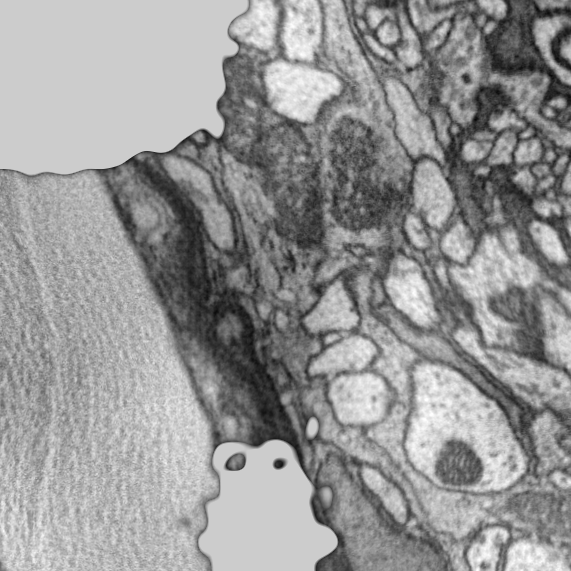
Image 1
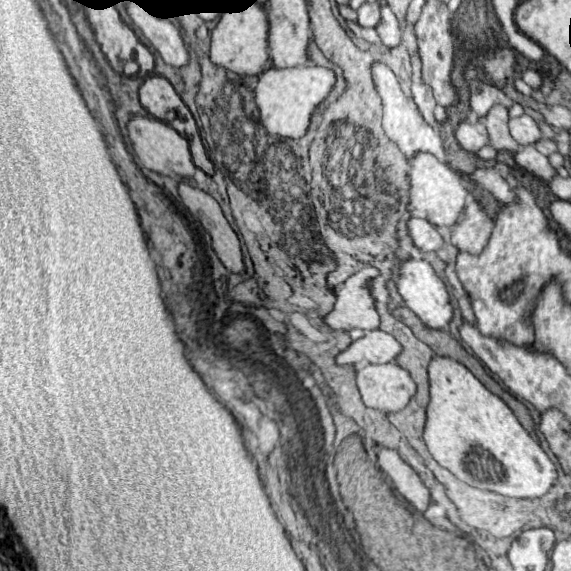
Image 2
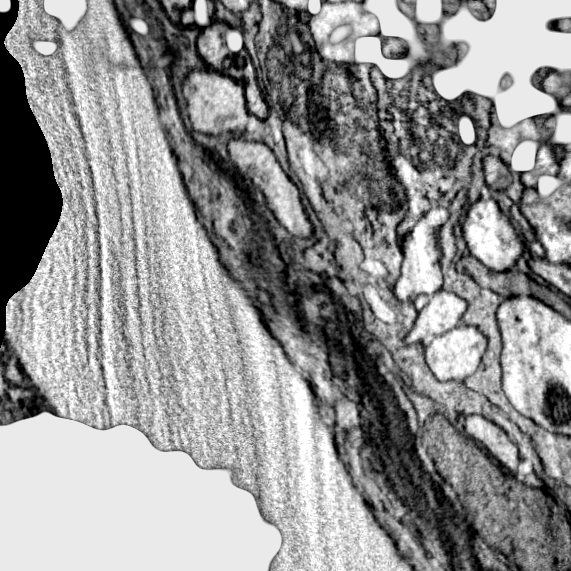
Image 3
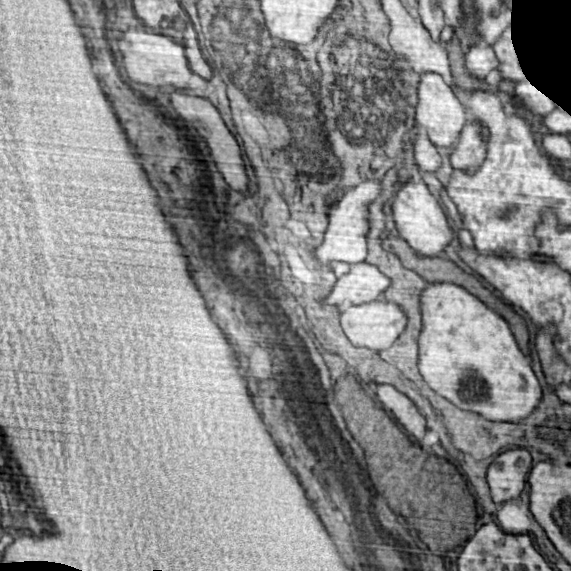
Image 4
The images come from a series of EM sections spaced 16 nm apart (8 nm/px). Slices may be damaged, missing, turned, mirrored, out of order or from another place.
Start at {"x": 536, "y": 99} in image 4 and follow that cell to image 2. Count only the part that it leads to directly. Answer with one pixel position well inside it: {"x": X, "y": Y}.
{"x": 535, "y": 163}

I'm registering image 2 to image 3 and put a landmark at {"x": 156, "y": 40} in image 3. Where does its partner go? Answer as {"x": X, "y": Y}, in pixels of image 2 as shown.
{"x": 102, "y": 89}

